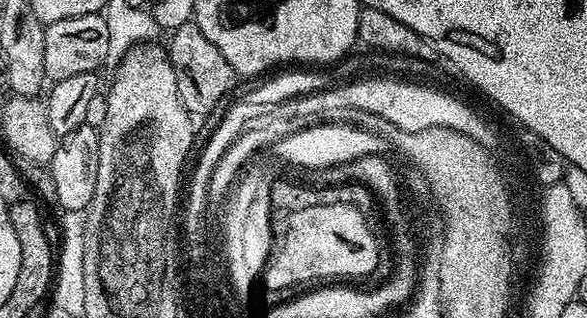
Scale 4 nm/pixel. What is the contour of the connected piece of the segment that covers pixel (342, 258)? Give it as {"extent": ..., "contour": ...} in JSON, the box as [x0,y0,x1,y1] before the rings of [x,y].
{"extent":[262,204,380,290],"contour":[[[326,204],[289,215],[284,239],[278,242],[280,251],[276,250],[264,266],[262,282],[272,290],[284,290],[315,278],[344,280],[340,278],[360,278],[374,273],[380,262],[380,246],[371,224],[364,218],[367,218],[365,211],[350,204]]]}

